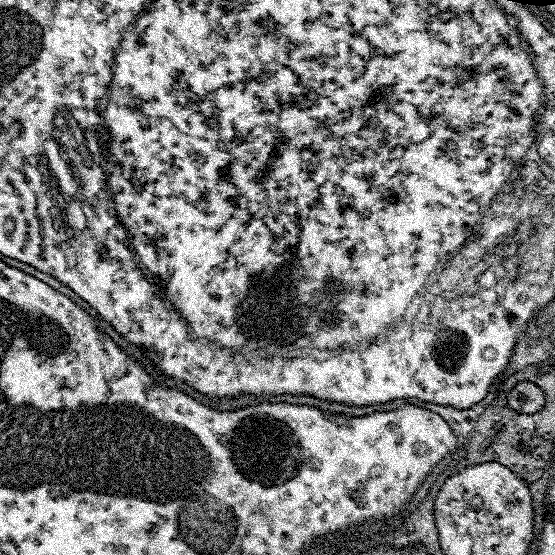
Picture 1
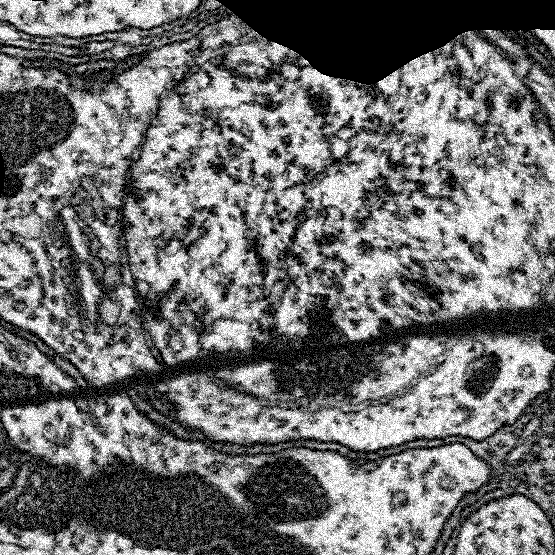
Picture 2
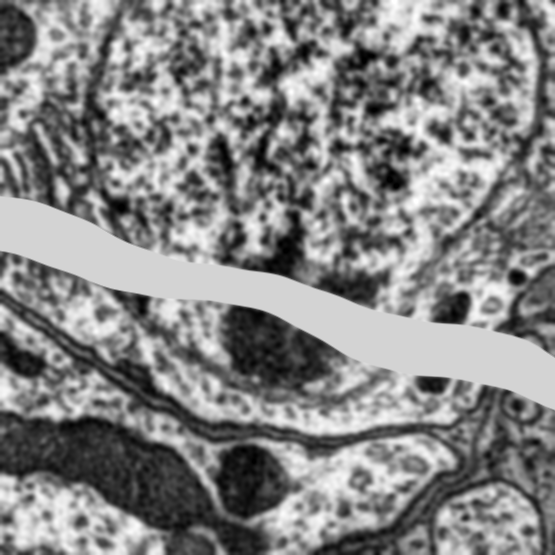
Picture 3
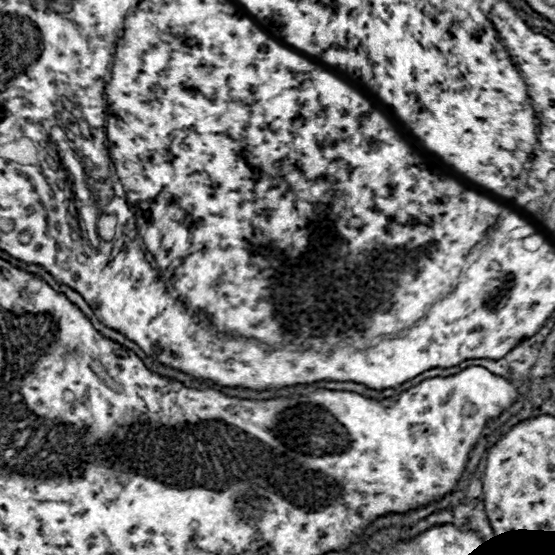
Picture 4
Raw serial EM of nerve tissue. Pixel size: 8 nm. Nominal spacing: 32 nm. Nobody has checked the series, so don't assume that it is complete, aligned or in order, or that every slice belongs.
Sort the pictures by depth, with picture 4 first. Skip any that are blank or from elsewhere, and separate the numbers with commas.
4, 2, 3, 1

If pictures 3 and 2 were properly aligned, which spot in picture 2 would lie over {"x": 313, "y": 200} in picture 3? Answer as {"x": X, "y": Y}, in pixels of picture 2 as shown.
{"x": 341, "y": 286}

